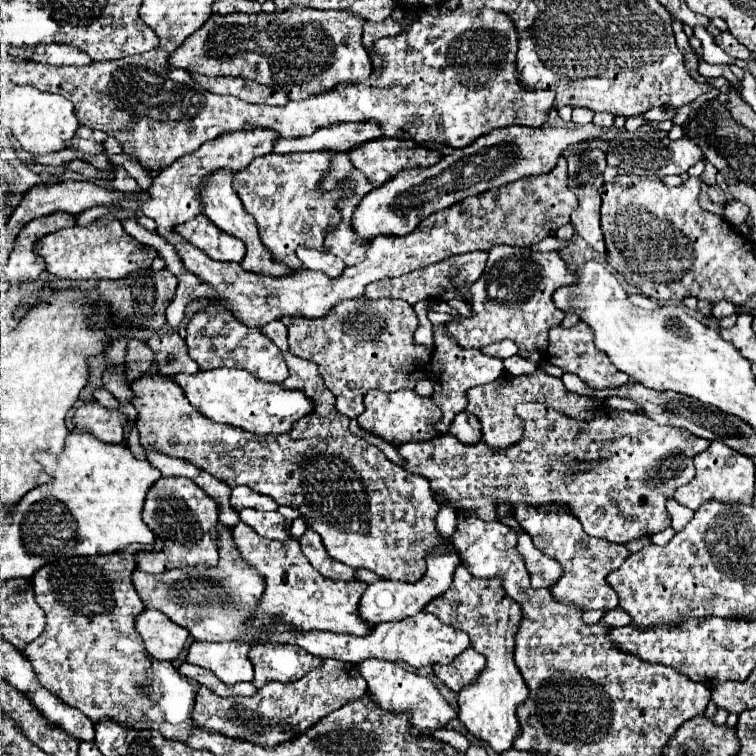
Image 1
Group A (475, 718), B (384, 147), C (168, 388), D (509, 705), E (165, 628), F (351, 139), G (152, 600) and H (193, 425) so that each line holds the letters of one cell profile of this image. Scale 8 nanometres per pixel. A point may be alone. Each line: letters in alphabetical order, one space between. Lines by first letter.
A D
B
C H
E
F
G

